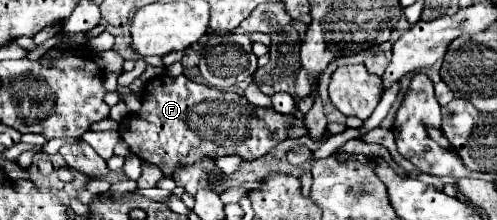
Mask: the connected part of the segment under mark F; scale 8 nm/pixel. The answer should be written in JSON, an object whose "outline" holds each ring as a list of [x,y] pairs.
{"outline":[[[158,75],[158,77],[152,77],[144,87],[142,109],[120,121],[120,135],[136,157],[158,165],[166,177],[172,177],[178,165],[188,165],[188,161],[202,161],[202,157],[218,159],[224,155],[238,155],[242,161],[260,159],[276,143],[304,137],[306,125],[298,115],[282,115],[282,113],[274,113],[274,109],[256,107],[240,93],[218,91],[214,87],[194,83],[186,75],[178,75],[178,77]]]}

